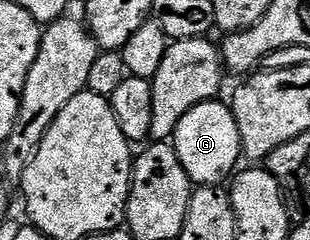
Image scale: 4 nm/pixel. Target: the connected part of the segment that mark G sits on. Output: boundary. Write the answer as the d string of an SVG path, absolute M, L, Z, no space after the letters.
M216 99L197 103L181 118L175 128L173 138L175 150L181 159L181 167L185 167L191 184L195 187L222 186L236 172L235 164L243 157L237 119L233 115L230 104L223 102L222 105L221 102L222 100Z

